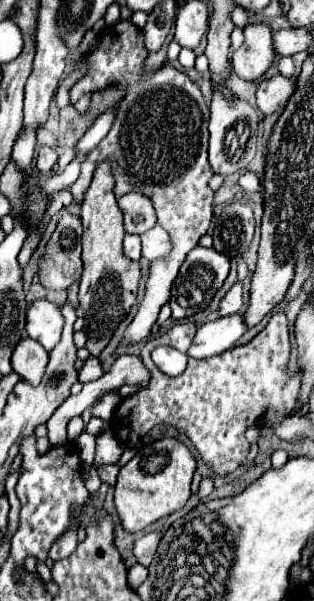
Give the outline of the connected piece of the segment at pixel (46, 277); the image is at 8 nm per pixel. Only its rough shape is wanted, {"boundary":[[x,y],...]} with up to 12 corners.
{"boundary":[[63,213],[39,259],[45,289],[81,277],[81,221]]}

